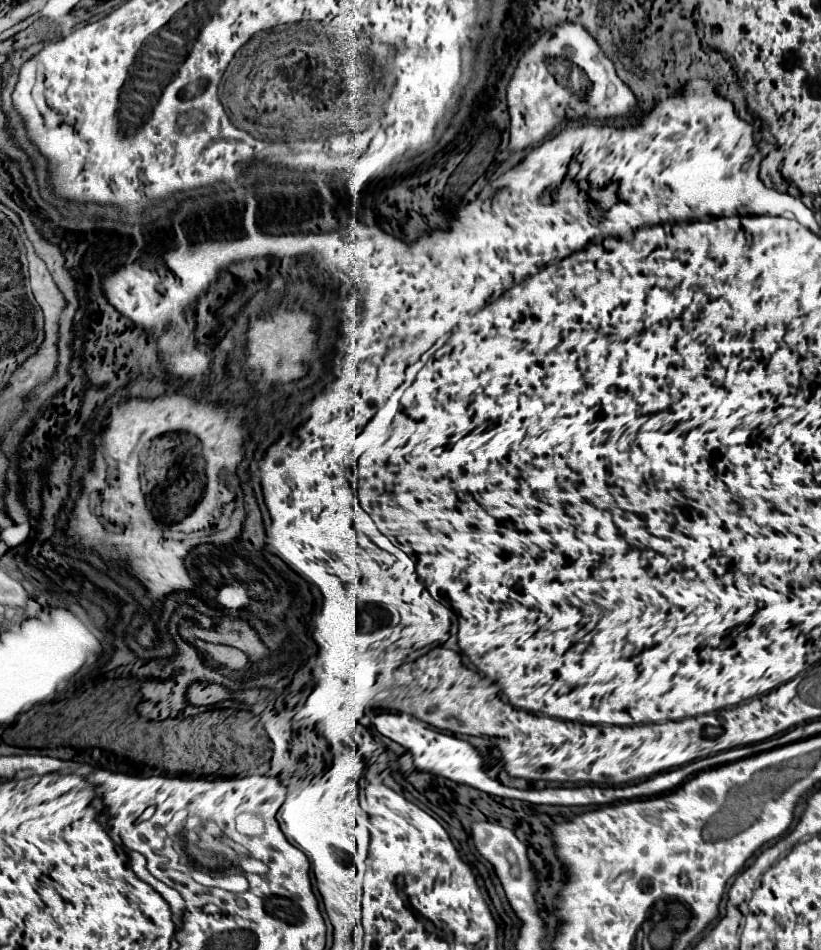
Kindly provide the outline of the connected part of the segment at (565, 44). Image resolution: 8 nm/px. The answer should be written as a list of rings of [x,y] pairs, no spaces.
[[[559,24],[555,29],[545,31],[543,38],[531,50],[525,52],[525,56],[519,60],[519,66],[509,82],[507,104],[509,104],[509,116],[511,116],[509,152],[523,152],[535,146],[537,142],[543,142],[559,124],[567,120],[567,114],[569,118],[587,116],[587,104],[591,104],[593,116],[611,116],[611,118],[625,118],[639,108],[639,102],[635,100],[635,94],[631,92],[631,88],[625,82],[621,82],[619,76],[615,74],[613,62],[599,50],[593,36],[577,24]]]

